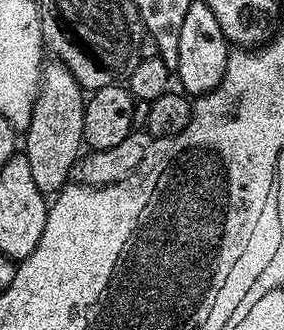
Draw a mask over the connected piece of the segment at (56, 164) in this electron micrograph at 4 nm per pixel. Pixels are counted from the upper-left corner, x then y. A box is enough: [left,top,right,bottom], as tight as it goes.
[24,60,86,195]

